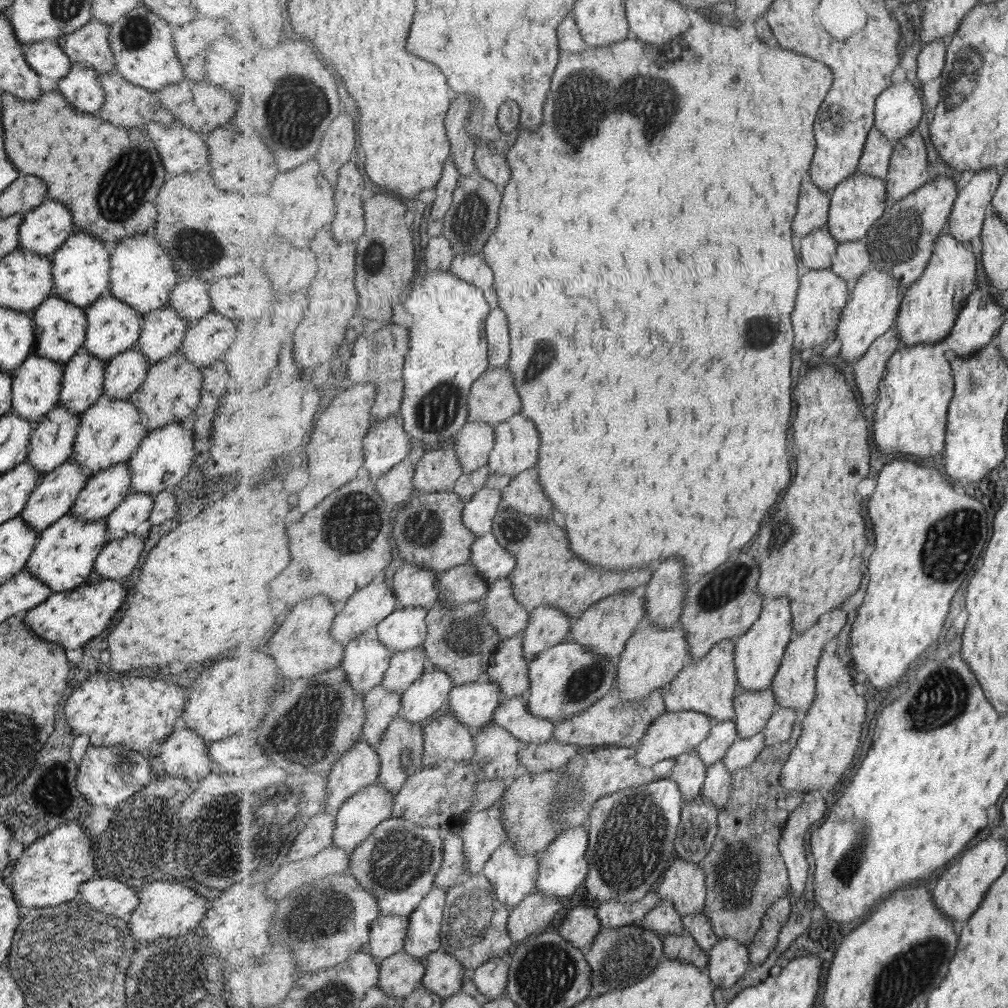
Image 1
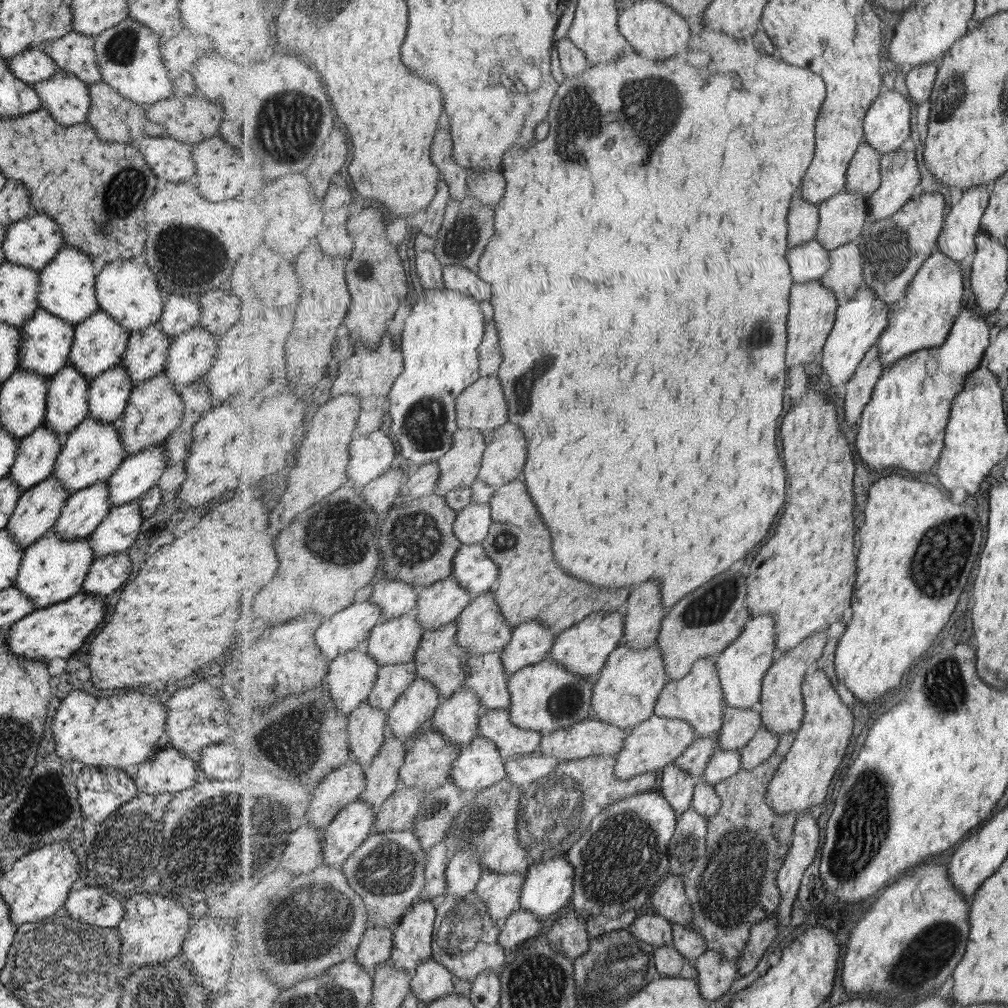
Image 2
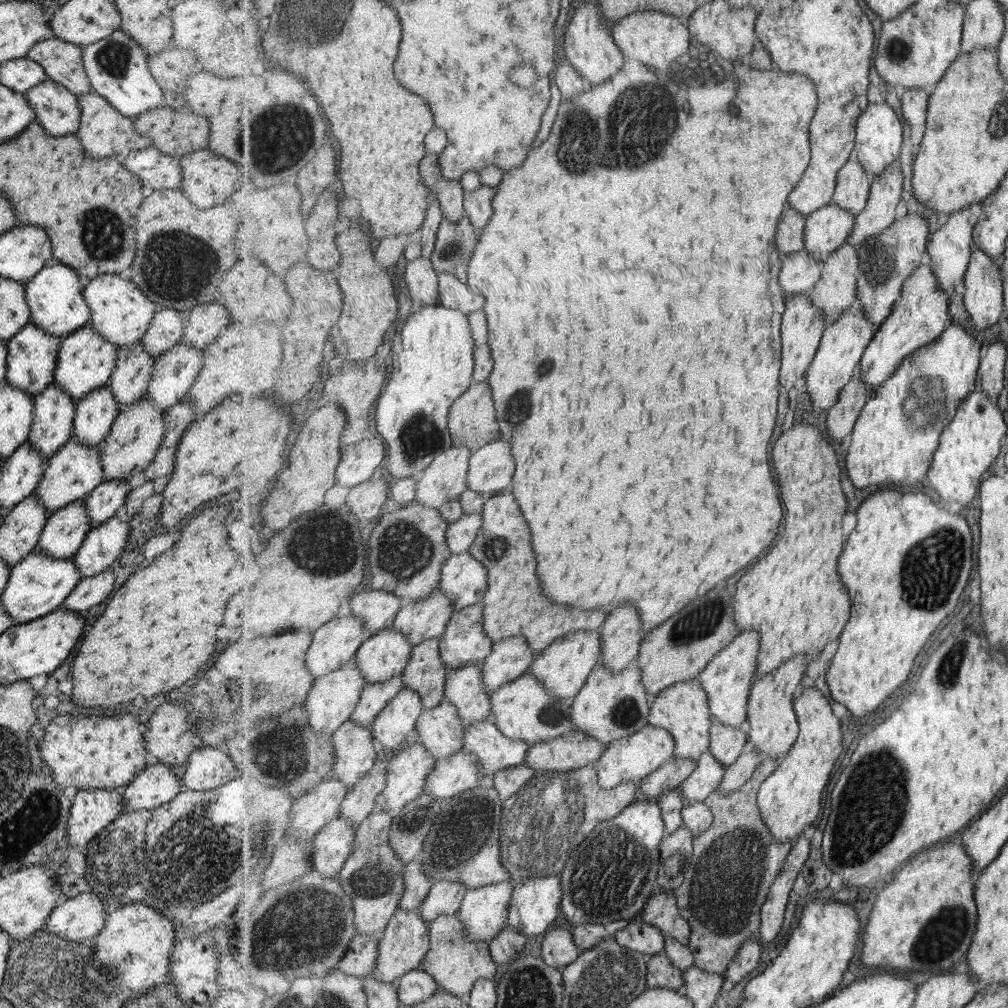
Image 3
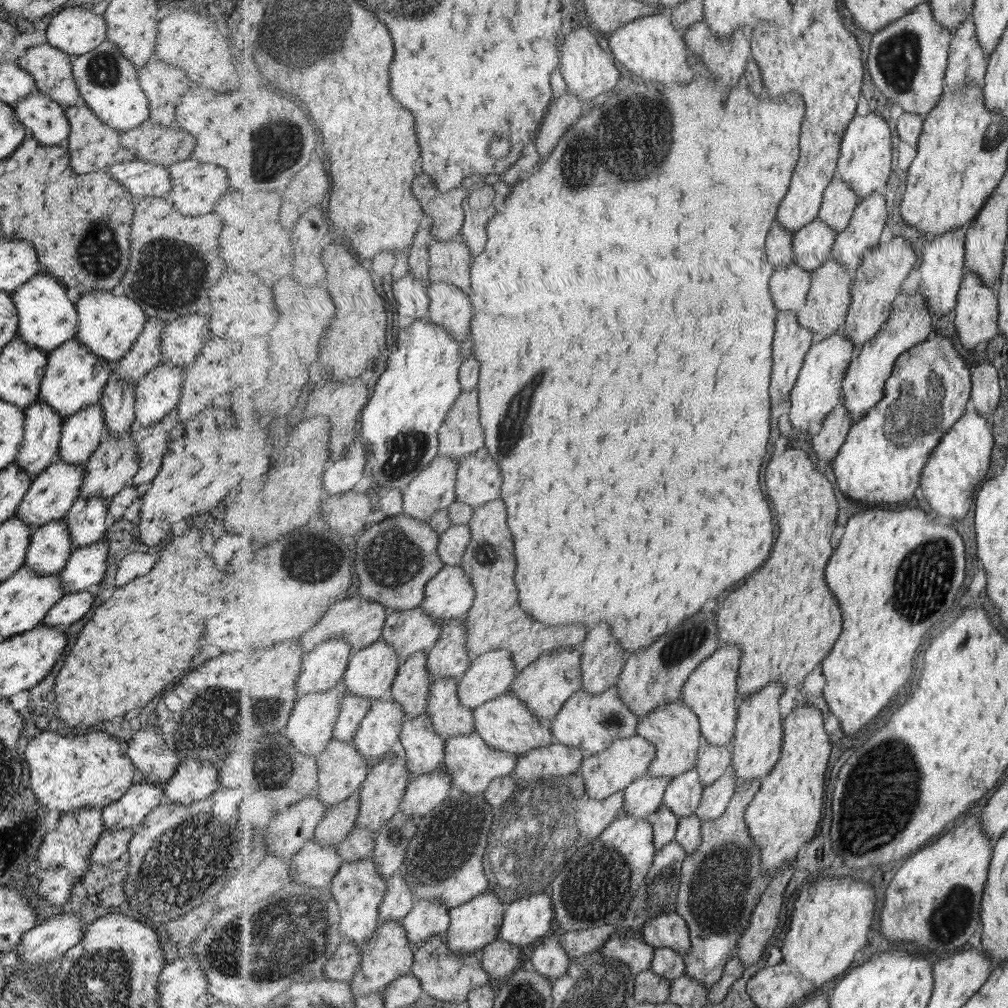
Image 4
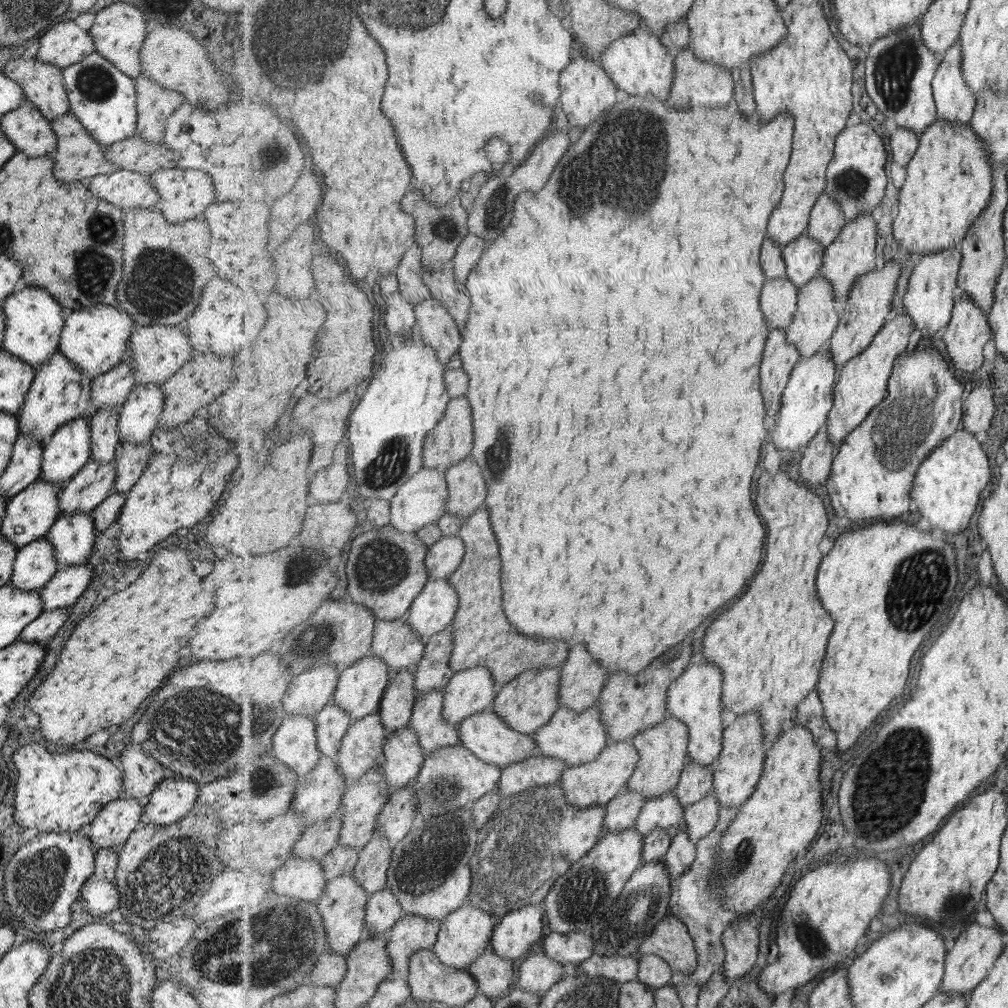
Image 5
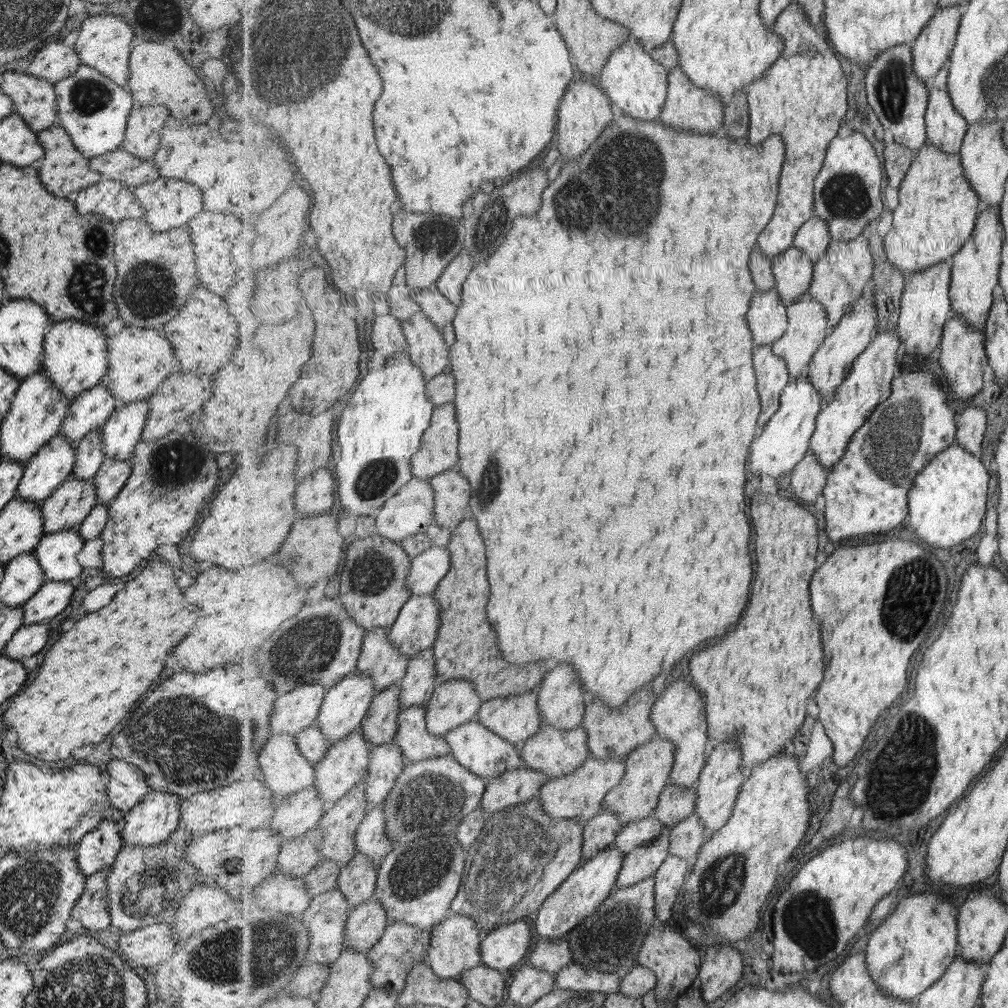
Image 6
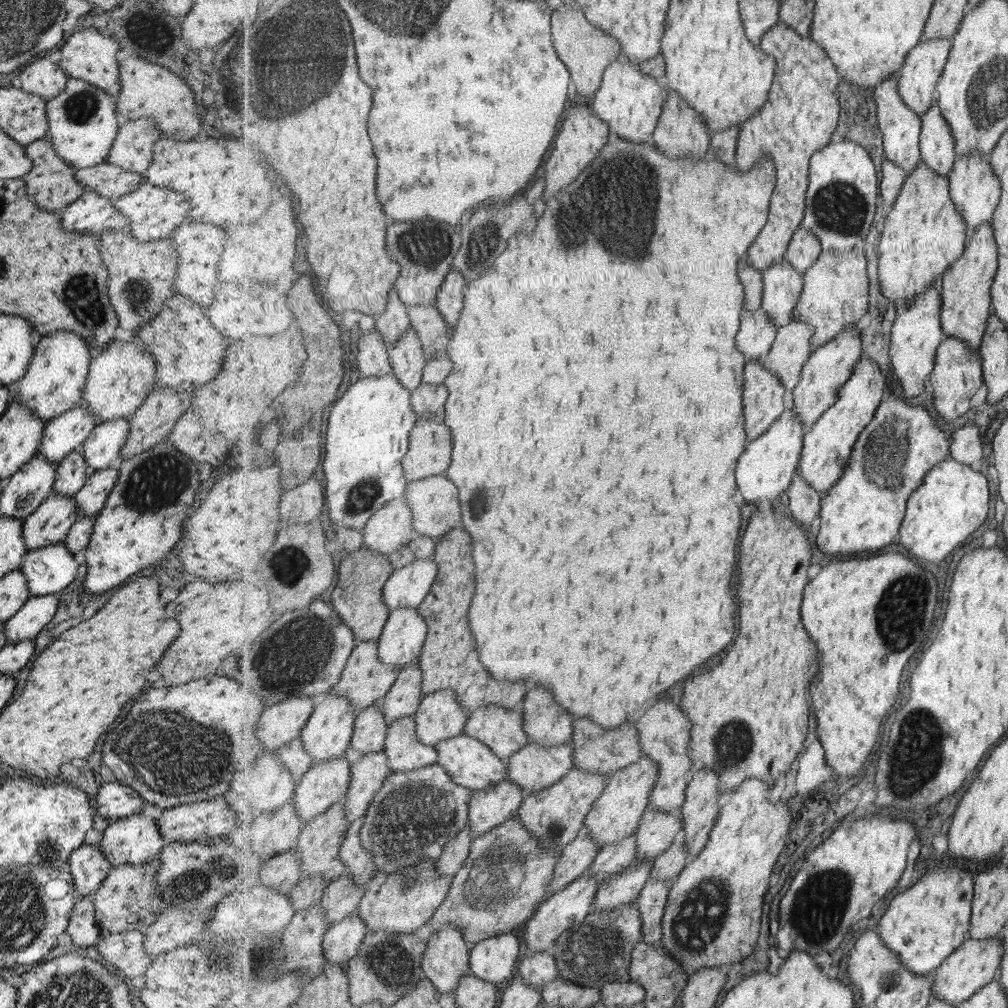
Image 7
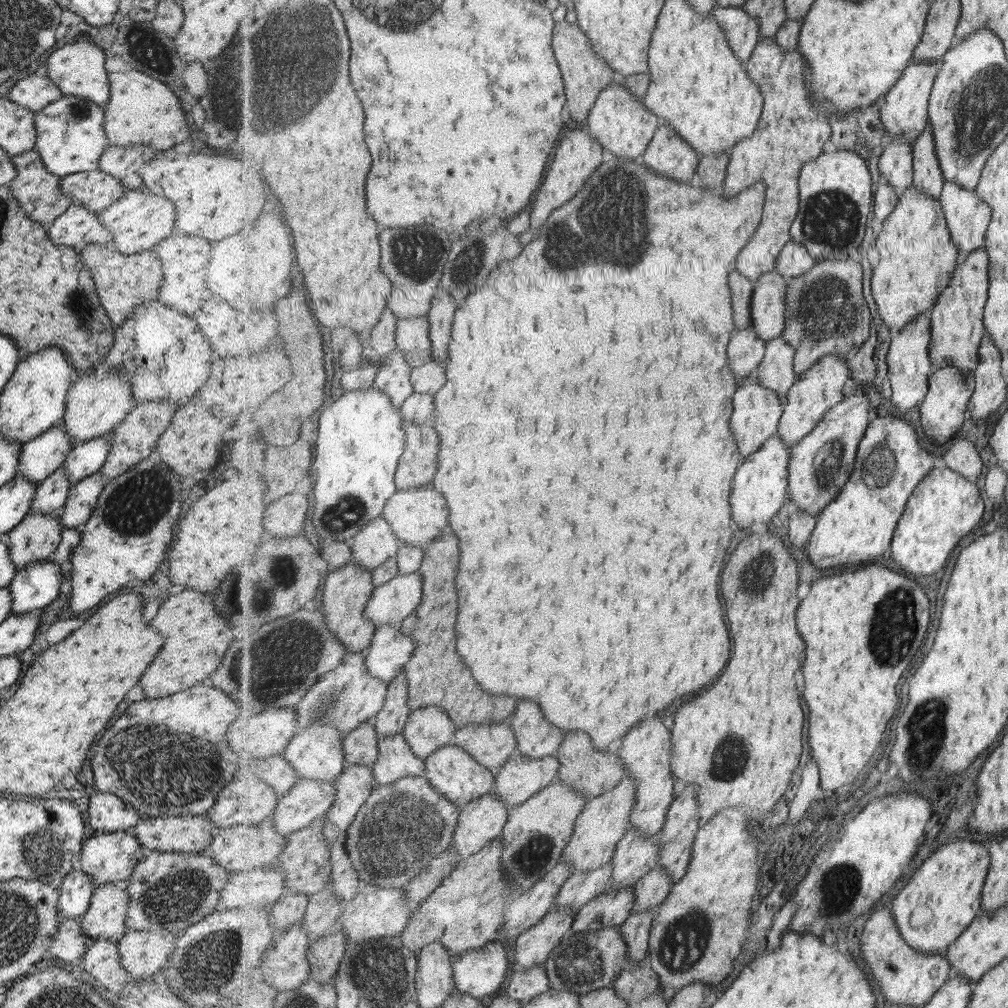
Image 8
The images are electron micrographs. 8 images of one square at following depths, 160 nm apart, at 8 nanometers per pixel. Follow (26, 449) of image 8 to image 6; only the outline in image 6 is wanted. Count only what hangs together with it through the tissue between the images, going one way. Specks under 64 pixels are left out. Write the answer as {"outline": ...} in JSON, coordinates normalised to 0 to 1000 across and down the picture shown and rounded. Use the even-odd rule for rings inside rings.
{"outline":[[[97,380],[95,383],[92,383],[92,385],[80,389],[80,391],[70,396],[70,400],[67,403],[57,432],[63,432],[70,440],[75,440],[84,431],[94,425],[98,425],[116,404],[113,393],[104,387],[102,381]]]}

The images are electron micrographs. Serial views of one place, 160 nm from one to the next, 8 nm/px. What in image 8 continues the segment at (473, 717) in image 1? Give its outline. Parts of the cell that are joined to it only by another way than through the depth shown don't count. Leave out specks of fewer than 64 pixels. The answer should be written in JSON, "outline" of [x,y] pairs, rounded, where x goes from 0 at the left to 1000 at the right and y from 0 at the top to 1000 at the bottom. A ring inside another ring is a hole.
{"outline":[[[344,758],[331,777],[334,782],[333,795],[321,813],[321,826],[326,835],[332,835],[345,825],[374,780],[370,760],[350,758]]]}

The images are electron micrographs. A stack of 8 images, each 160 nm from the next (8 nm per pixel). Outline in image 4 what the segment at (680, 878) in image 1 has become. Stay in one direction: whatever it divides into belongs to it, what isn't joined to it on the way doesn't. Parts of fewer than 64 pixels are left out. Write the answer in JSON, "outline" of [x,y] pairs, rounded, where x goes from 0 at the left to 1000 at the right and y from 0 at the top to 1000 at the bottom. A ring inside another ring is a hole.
{"outline":[[[670,905],[656,906],[644,912],[639,920],[640,933],[650,940],[664,939],[676,948],[682,948],[687,941],[683,915]]]}

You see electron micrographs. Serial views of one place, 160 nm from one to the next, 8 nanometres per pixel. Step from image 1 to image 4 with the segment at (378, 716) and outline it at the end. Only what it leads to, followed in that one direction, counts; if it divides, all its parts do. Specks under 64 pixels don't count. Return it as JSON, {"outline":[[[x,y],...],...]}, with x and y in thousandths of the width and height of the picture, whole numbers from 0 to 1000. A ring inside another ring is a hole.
{"outline":[[[332,733],[315,750],[314,756],[317,765],[313,786],[324,803],[356,786],[369,761],[349,735],[336,736]]]}

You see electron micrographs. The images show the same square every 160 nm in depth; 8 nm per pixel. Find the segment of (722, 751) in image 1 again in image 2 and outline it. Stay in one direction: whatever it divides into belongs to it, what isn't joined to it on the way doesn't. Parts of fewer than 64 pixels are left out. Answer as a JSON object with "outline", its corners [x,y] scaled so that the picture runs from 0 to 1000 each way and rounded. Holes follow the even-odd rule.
{"outline":[[[713,731],[690,734],[670,757],[686,767],[689,772],[695,771],[707,749],[714,744]]]}

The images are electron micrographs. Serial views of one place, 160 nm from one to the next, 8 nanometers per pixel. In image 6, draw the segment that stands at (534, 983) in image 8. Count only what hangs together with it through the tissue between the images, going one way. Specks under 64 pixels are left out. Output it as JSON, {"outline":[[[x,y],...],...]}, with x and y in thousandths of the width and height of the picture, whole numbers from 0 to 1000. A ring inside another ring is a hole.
{"outline":[[[538,930],[525,945],[524,955],[553,968],[556,962],[568,954],[568,943],[563,930]]]}

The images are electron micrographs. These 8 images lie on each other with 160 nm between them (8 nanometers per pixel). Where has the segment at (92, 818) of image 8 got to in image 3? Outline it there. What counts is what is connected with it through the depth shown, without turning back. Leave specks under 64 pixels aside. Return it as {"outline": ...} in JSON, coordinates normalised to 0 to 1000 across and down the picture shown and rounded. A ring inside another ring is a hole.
{"outline":[[[162,698],[158,700],[152,710],[145,717],[142,729],[142,742],[156,753],[156,757],[164,758],[168,762],[183,760],[188,748],[200,740],[199,732],[188,724],[187,704],[182,698]]]}

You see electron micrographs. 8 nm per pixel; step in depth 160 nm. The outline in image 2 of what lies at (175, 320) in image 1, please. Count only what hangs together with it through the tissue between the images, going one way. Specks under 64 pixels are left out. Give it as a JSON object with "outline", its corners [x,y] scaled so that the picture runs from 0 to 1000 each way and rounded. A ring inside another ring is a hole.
{"outline":[[[156,320],[128,329],[119,361],[127,369],[131,385],[163,367],[169,339]]]}

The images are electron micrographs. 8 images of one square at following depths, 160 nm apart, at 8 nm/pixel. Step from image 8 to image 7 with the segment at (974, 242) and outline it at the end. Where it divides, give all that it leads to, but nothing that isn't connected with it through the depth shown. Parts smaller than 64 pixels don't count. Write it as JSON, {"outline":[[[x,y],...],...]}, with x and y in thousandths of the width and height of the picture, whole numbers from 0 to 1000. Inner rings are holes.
{"outline":[[[963,150],[948,156],[948,163],[941,177],[944,195],[960,220],[960,239],[962,240],[973,223],[983,221],[986,217],[994,197],[993,178],[985,167],[984,156],[976,154],[973,150]]]}

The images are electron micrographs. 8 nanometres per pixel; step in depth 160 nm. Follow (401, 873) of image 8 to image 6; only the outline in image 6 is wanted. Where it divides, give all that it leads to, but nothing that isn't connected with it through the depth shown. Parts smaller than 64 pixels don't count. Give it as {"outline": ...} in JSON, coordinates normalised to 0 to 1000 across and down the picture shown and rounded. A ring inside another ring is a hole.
{"outline":[[[448,748],[422,755],[405,756],[401,766],[392,776],[388,789],[383,792],[385,828],[389,831],[391,837],[394,838],[432,828],[436,822],[443,826],[453,823],[459,811],[473,804],[475,799],[478,798],[479,789],[481,789],[484,778],[484,774],[453,756]]]}

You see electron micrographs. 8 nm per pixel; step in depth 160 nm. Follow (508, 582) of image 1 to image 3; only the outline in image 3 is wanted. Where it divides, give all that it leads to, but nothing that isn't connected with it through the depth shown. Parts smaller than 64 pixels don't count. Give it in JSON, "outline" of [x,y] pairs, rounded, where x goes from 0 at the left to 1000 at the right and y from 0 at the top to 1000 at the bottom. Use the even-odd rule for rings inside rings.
{"outline":[[[481,598],[451,607],[438,633],[437,648],[445,666],[478,658],[490,646],[488,633],[480,622]]]}

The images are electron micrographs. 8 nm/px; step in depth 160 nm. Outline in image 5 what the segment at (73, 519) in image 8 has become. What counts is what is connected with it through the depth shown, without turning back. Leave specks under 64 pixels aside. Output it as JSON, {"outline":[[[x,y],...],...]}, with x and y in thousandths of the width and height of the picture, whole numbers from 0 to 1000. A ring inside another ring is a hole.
{"outline":[[[148,437],[140,440],[130,440],[126,438],[116,439],[111,456],[115,466],[111,488],[127,488],[147,461],[149,447]]]}

